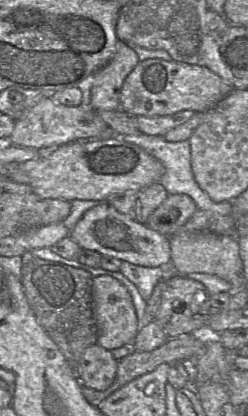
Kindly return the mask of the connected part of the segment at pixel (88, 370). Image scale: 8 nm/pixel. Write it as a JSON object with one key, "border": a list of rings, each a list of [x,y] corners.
{"border":[[[93,344],[87,347],[80,358],[80,382],[88,388],[104,391],[114,381],[118,360],[111,351]]]}

